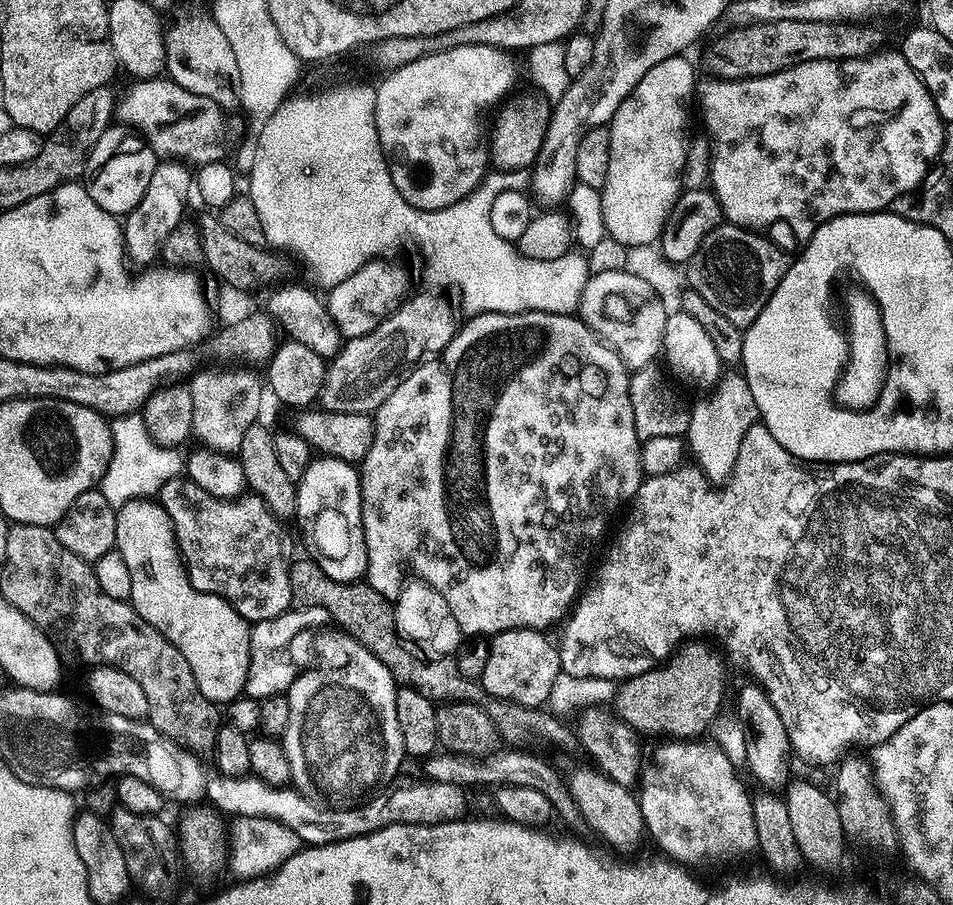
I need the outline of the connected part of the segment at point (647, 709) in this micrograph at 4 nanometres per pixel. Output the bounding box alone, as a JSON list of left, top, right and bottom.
[614,643,724,742]

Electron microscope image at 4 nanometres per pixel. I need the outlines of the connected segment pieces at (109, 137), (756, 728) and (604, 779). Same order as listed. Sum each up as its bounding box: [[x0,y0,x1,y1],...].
[[82,122,157,218],[734,682,794,789],[567,768,646,852]]

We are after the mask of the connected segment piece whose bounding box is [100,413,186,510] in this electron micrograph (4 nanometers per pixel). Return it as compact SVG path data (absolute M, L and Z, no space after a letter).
M141 413L115 417L111 425L112 456L110 466L101 480L100 491L117 510L130 500L157 495L166 482L177 479L183 473L186 460L182 452L179 449L156 445L145 428Z

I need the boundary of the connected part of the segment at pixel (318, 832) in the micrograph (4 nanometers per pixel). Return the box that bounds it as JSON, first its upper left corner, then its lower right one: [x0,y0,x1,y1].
[208,774,468,846]

